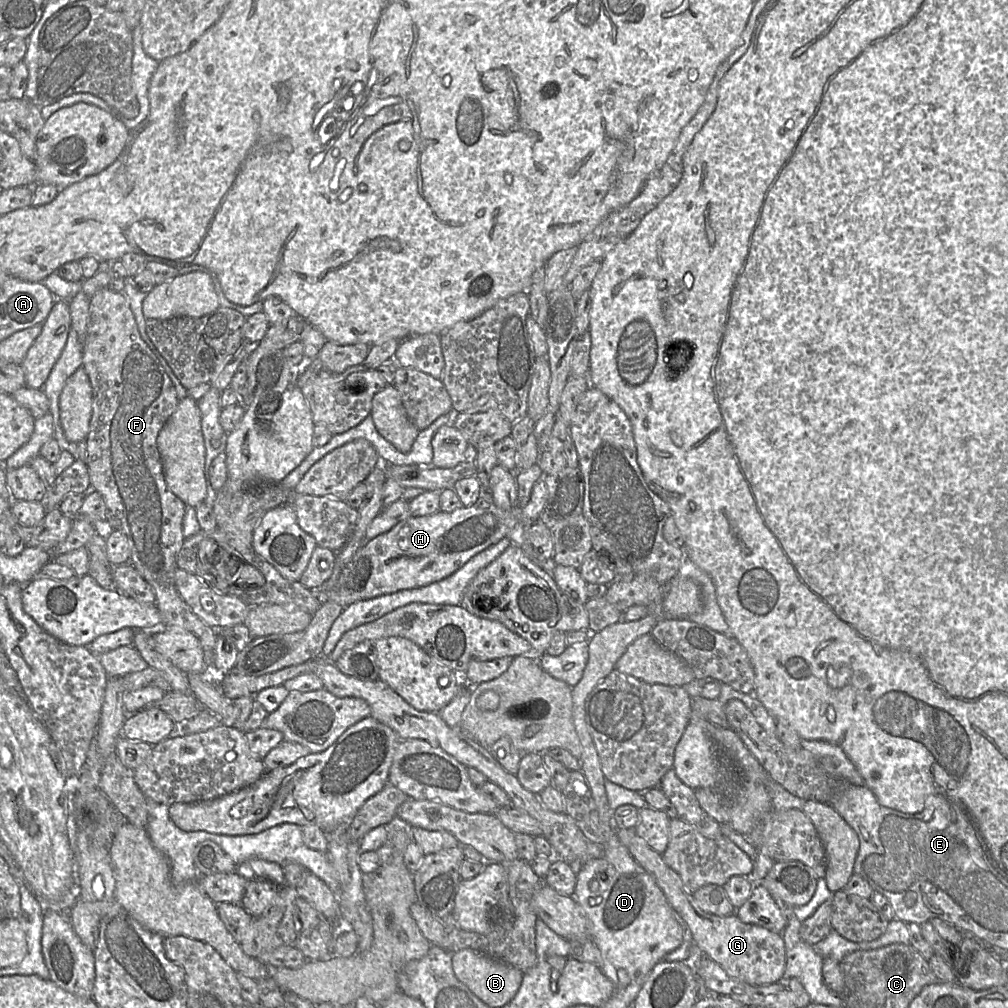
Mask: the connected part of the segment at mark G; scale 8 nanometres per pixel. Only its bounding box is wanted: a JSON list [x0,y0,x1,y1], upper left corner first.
[616,828,786,986]

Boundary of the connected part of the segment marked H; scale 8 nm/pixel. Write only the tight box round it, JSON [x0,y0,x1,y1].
[314,479,546,608]

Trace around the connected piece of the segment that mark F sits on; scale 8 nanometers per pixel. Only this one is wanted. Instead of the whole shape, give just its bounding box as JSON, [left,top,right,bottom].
[82,287,218,671]

